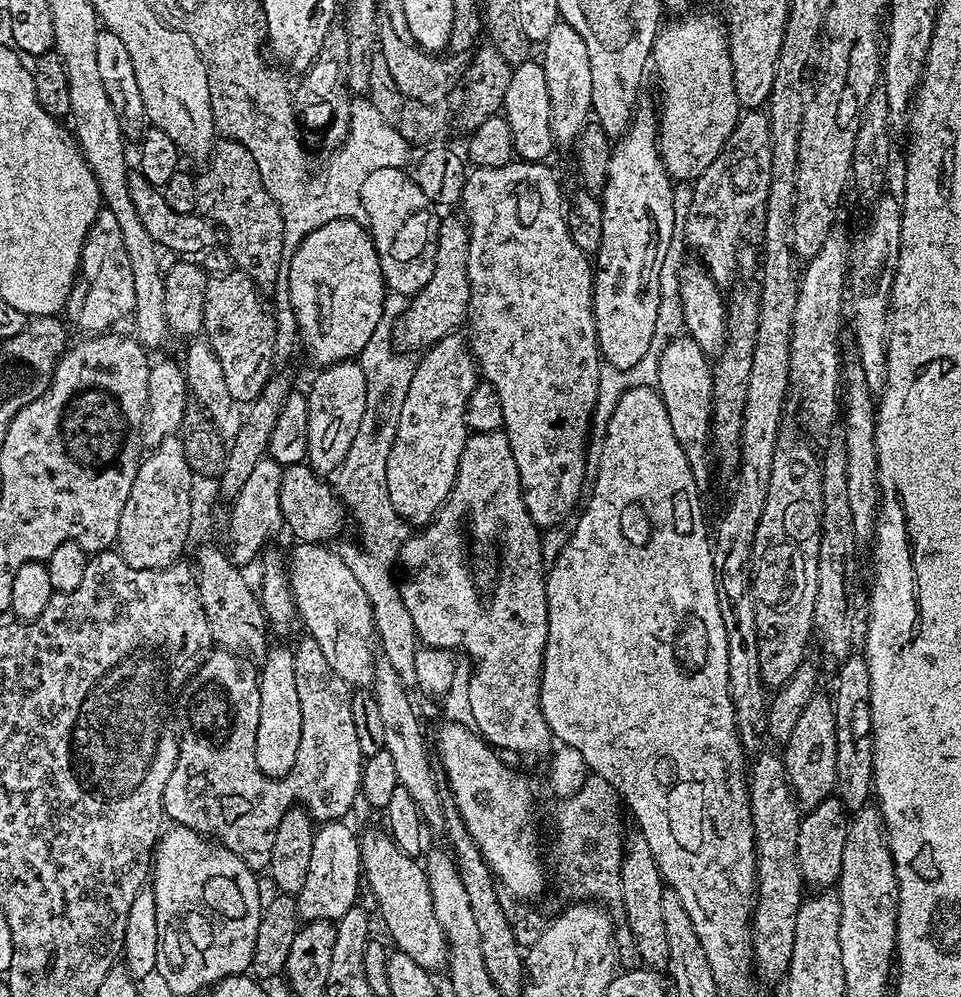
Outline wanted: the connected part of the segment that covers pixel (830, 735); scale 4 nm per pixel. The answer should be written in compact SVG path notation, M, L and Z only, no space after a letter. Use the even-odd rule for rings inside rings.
M817 694L806 702L806 710L794 725L787 744L783 745L782 755L786 774L796 794L796 803L801 809L810 810L818 806L836 790L836 739L834 738L834 710L831 695Z

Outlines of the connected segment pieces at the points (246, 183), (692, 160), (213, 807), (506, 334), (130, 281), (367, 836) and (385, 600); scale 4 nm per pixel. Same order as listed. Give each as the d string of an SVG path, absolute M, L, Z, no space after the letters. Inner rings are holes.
M220 138L212 145L212 151L203 161L204 169L195 173L196 177L196 212L206 220L211 220L217 229L228 239L227 252L233 265L239 271L250 277L261 293L271 293L275 289L277 280L282 276L282 265L286 260L284 246L284 223L279 206L266 190L262 178L258 174L258 162L254 162L254 154L246 150L236 140Z
M689 11L677 15L661 27L652 47L651 67L656 68L656 80L660 83L660 104L658 103L658 143L660 160L673 181L695 181L718 158L726 138L734 130L736 121L742 115L742 101L736 96L732 55L728 49L728 34L724 21L712 12Z
M307 634L301 635L301 637L301 640L294 644L294 651L292 653L294 658L294 682L298 682L298 702L302 710L302 738L298 742L298 758L294 758L292 769L286 775L279 778L267 776L258 770L258 762L254 758L256 719L260 709L260 682L257 669L254 667L253 661L246 660L244 657L236 655L235 652L212 650L204 657L204 661L200 663L196 673L186 685L186 696L188 692L187 728L180 736L179 755L176 758L174 772L170 774L170 779L167 780L166 790L164 791L164 815L173 825L181 824L190 830L199 832L205 838L215 840L217 844L221 844L226 850L238 854L238 858L242 858L242 862L246 862L246 866L253 870L267 869L270 862L270 854L272 853L272 843L274 842L276 827L278 822L282 822L282 814L286 814L288 809L302 806L304 811L316 822L344 820L347 817L347 812L355 806L356 800L358 804L358 797L360 796L360 772L364 769L366 757L362 754L362 750L359 749L357 728L354 726L353 721L353 711L351 709L353 689L345 680L338 678L338 674L334 674L330 662L326 662L326 658L322 655L318 642L314 642L314 638Z
M513 162L506 166L494 166L493 168L478 168L473 167L471 171L465 175L464 189L460 194L458 201L459 207L464 207L462 211L463 219L468 225L468 281L470 282L470 294L472 297L468 302L468 314L466 317L466 339L472 349L472 354L476 358L476 366L479 375L483 377L487 383L494 385L498 390L498 399L502 402L502 418L504 419L503 431L506 433L508 441L510 442L510 450L514 454L514 466L518 466L518 478L520 479L520 489L524 495L526 502L526 510L530 514L532 521L536 523L537 528L547 530L552 528L555 524L560 524L572 511L577 511L576 503L580 500L580 491L585 491L586 480L584 484L584 475L589 475L590 472L590 456L588 460L588 428L592 424L592 413L596 410L596 399L598 398L598 378L600 377L600 366L602 357L600 354L600 347L596 341L596 319L592 313L592 282L594 279L594 264L590 259L589 253L578 250L578 246L574 246L574 238L570 238L570 230L568 229L568 222L566 219L566 208L562 203L560 205L560 184L556 181L554 173L548 169L549 165L544 162Z
M101 210L99 214L96 216L96 220L90 226L90 230L88 231L88 237L86 238L86 242L84 243L84 249L82 250L82 254L80 255L80 270L78 273L78 279L75 284L73 284L72 289L70 290L70 294L68 295L68 302L66 305L66 316L69 321L73 320L74 323L77 324L78 327L81 328L81 333L84 334L104 334L109 330L115 329L112 328L116 323L119 322L120 319L131 317L132 308L134 306L134 273L130 271L130 258L126 258L126 245L122 242L122 230L118 226L118 221L114 218L114 214L110 214L106 210Z
M383 827L368 828L365 832L359 833L360 837L360 867L362 869L362 880L372 891L372 896L376 899L376 908L399 951L402 951L413 958L414 962L431 972L443 969L448 961L448 943L445 932L438 923L438 918L434 915L434 902L430 898L430 886L424 873L423 863L417 857L402 854L398 846L393 842L392 835Z
M388 292L385 295L382 318L378 326L374 326L370 342L366 342L359 354L358 363L362 374L366 376L366 414L362 414L362 426L358 426L358 434L354 434L354 442L350 442L346 458L334 473L334 491L344 505L351 523L352 520L356 523L356 528L360 531L360 544L368 555L351 557L350 563L354 578L358 578L366 598L370 598L379 651L386 662L390 662L394 674L398 674L398 682L402 682L404 688L412 690L418 682L415 666L418 641L414 622L410 622L410 610L406 610L402 602L398 576L394 571L398 564L400 545L406 539L406 525L398 510L394 510L394 502L390 502L390 490L386 490L386 458L390 458L398 414L402 414L402 402L406 402L406 390L410 390L410 378L414 378L416 369L416 360L398 350L394 343L394 325L407 308L408 301L409 297L397 292Z

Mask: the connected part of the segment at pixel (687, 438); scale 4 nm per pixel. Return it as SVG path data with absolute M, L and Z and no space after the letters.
M687 334L676 336L656 360L655 387L670 414L670 426L674 429L674 438L690 462L696 484L701 490L707 489L708 479L714 472L714 460L710 455L710 437L708 427L712 421L712 364L704 351Z

